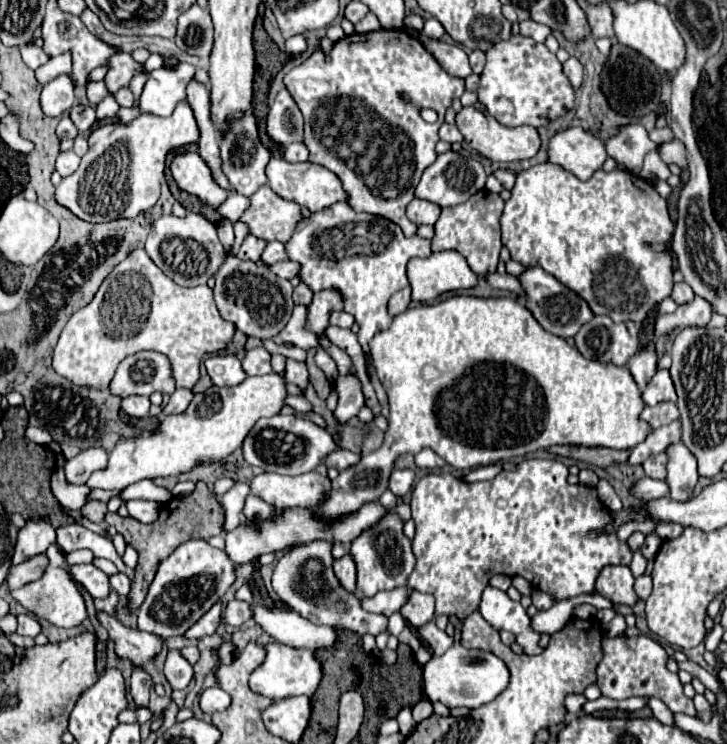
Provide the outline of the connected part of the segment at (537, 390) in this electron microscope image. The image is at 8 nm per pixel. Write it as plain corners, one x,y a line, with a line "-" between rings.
462,295
436,305
410,307
396,315
386,331
370,339
370,353
390,401
384,445
332,481
330,499
318,507
328,519
354,513
364,503
376,501
388,489
388,477
400,453
418,453
430,447
452,467
474,469
552,445
632,449
652,433
652,427
640,419
644,401
626,367
584,359
566,339
542,329
530,309
514,297
478,299

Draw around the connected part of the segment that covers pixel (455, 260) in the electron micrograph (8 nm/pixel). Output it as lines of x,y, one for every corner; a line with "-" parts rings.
440,251
440,253
432,253
426,259
412,259
408,263
408,281
412,287
412,301
426,303
448,291
476,287
478,275
468,267
466,259
458,251

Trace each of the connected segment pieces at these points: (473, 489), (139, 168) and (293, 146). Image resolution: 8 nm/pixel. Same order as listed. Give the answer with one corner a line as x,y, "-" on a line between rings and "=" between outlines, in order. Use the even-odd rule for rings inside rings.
528,459
528,461
522,461
516,471
502,471
494,479
480,481
480,483
464,483
462,479
456,479
452,475
426,475
420,481
416,481
414,489
412,489
412,501
410,501
412,519
416,523
416,537
412,541
412,549
414,549
414,555
416,555
416,567
414,567
412,575
408,577
408,585
414,591
430,593
430,595
436,597
436,615
446,613
446,615
456,615
458,619
462,619
468,613
478,609
480,593
488,585
490,577
498,575
498,573
500,575
510,575
510,577
522,575
524,579
528,579
532,583
532,587
554,595
558,601
568,599
568,597
576,597
576,595
582,595
582,593
590,593
594,589
594,581
596,581
600,569
606,567
606,565
630,565
632,551
630,551
630,547
626,543
618,541
616,535
596,533
596,529
606,525
608,519
610,519
610,511
600,503
596,489
586,487
586,485
570,485
566,479
568,479
568,469
560,461
554,461
554,459
=
188,101
176,105
170,117
142,113
132,123
116,123
96,127
90,137
90,149
82,157
80,169
62,179
56,187
56,201
68,207
76,217
90,223
106,223
114,219
130,219
154,207
164,181
166,153
200,137
194,113
=
298,141
298,143
290,143
288,147
286,147
286,153
284,153
284,159
286,161
308,161
308,149
306,149
306,145
302,143
302,141

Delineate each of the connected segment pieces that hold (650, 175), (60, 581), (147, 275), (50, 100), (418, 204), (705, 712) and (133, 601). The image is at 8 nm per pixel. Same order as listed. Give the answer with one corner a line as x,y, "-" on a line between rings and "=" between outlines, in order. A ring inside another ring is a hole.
650,151
650,153
646,155
646,159
644,159
644,167
642,167
642,171
640,171
638,175
640,175
642,179
654,183
656,179
668,179
671,172
668,171
666,163
660,159
660,155
658,155
656,151
=
56,543
50,546
50,549
46,551
46,555
50,559
50,565
44,571
44,575
38,581
32,581
32,583
28,583
28,585
12,591
12,597
20,605
24,605
30,613
34,613
40,619
50,621
56,627
64,627
64,629
78,627
78,625
82,625
86,621
86,605
84,605
84,599
82,599
80,591
76,589
76,585
72,583
70,573
66,569
66,563
64,563
62,555
58,553
58,545
=
136,249
104,279
92,303
68,319
54,349
52,365
56,373
74,385
104,389
124,357
150,349
170,359
176,387
192,389
200,379
198,367
204,353
224,349
232,335
234,325
220,317
208,285
176,285
154,265
144,249
=
60,75
42,89
42,109
48,117
62,117
74,103
74,85
68,75
=
412,199
406,207
406,215
414,225
434,225
440,217
440,207
424,199
=
696,695
692,701
694,701
694,707
698,709
698,717
700,719
710,719
710,703
706,701
706,697
704,695
=
198,481
192,495
174,497
170,503
166,503
162,507
162,511
160,511
160,517
154,523
144,525
144,523
132,519
132,517
120,517
120,515
114,515
114,513
106,515
106,523
114,525
116,531
122,533
126,543
132,545
138,551
138,555
140,555
138,567
136,567
136,577
132,581
132,591
130,591
130,609
138,609
142,605
144,597
146,597
146,589
150,587
150,581
154,579
154,573
158,571
160,561
164,557
168,557
184,541
210,539
214,535
220,535
222,527
224,527
224,509
216,501
216,497
208,489
208,485
-
218,515
220,515
220,531
218,531

